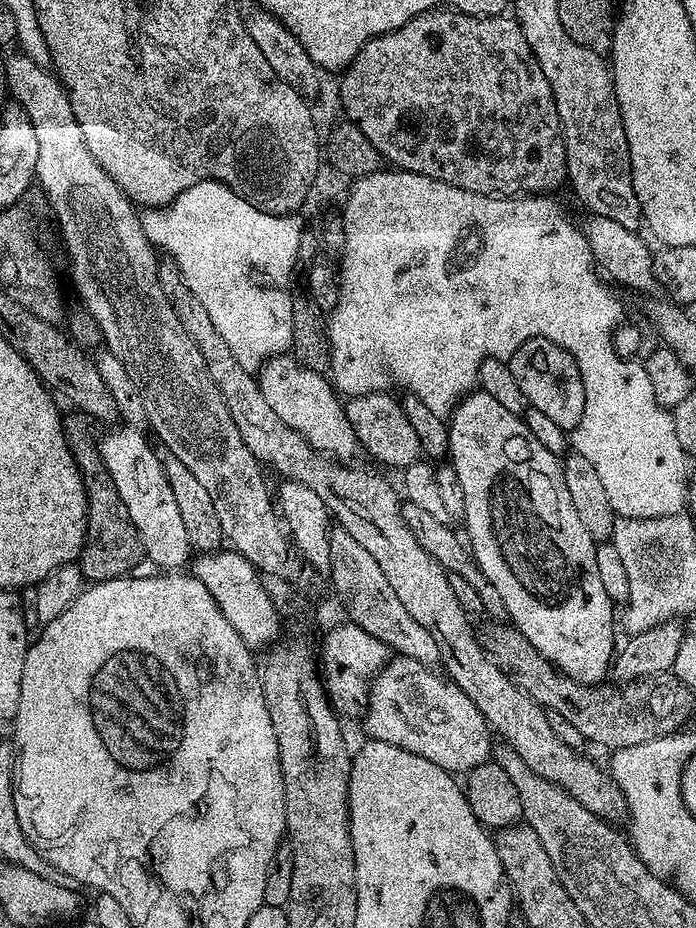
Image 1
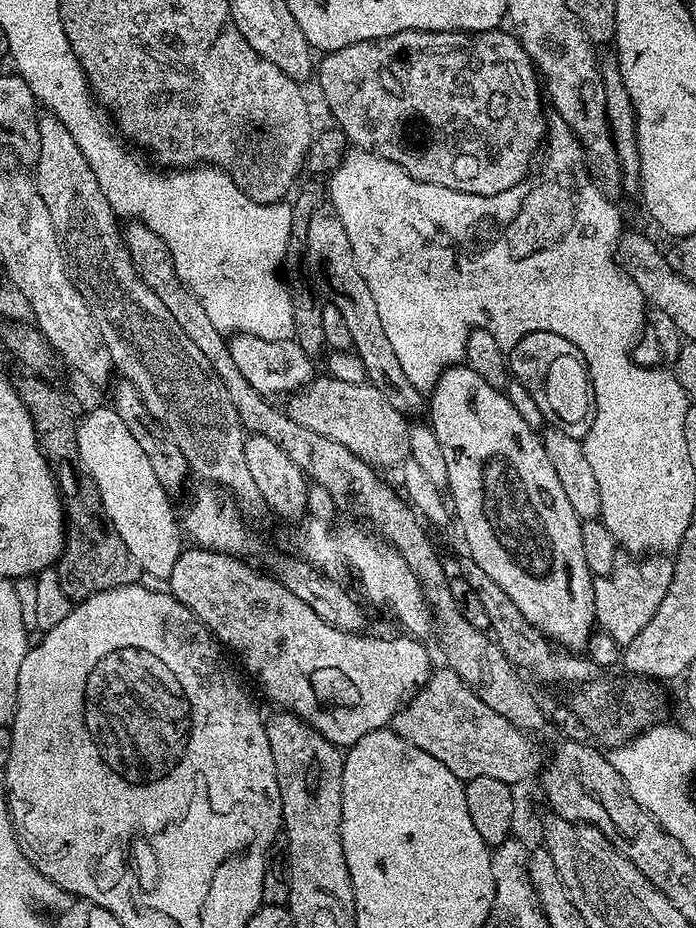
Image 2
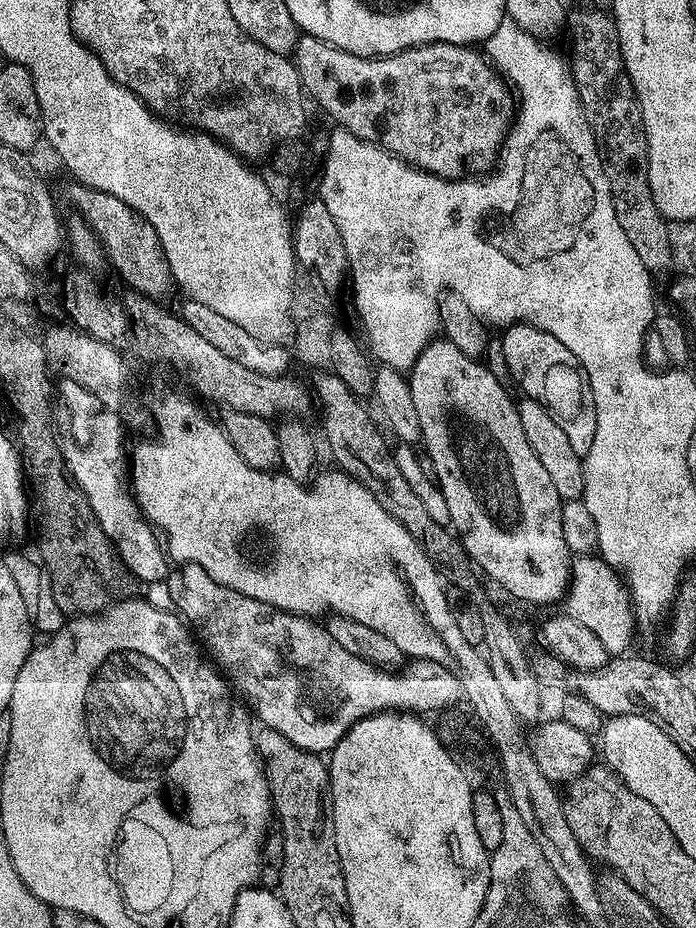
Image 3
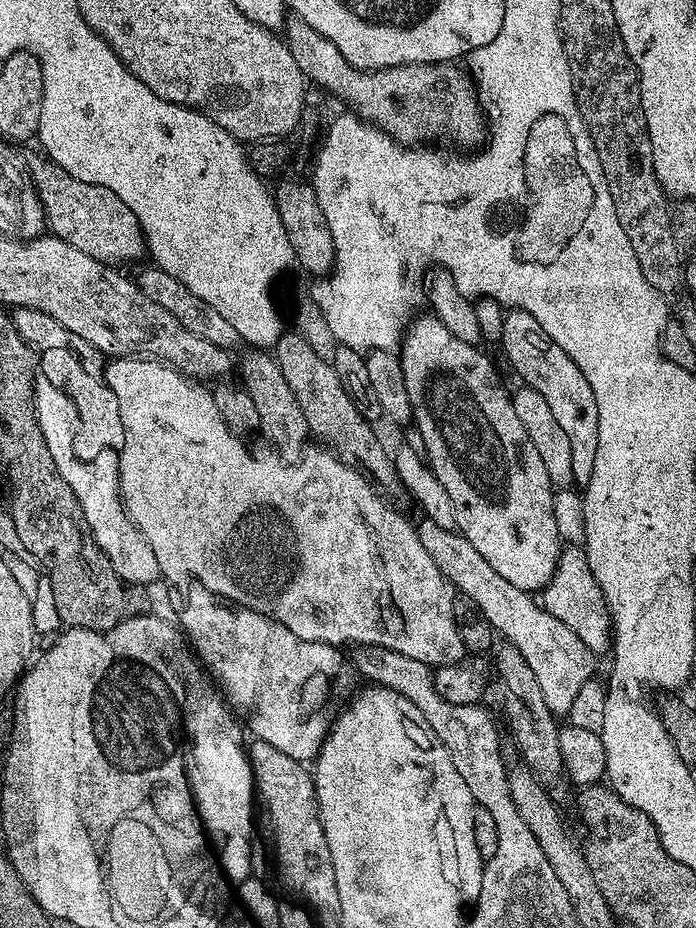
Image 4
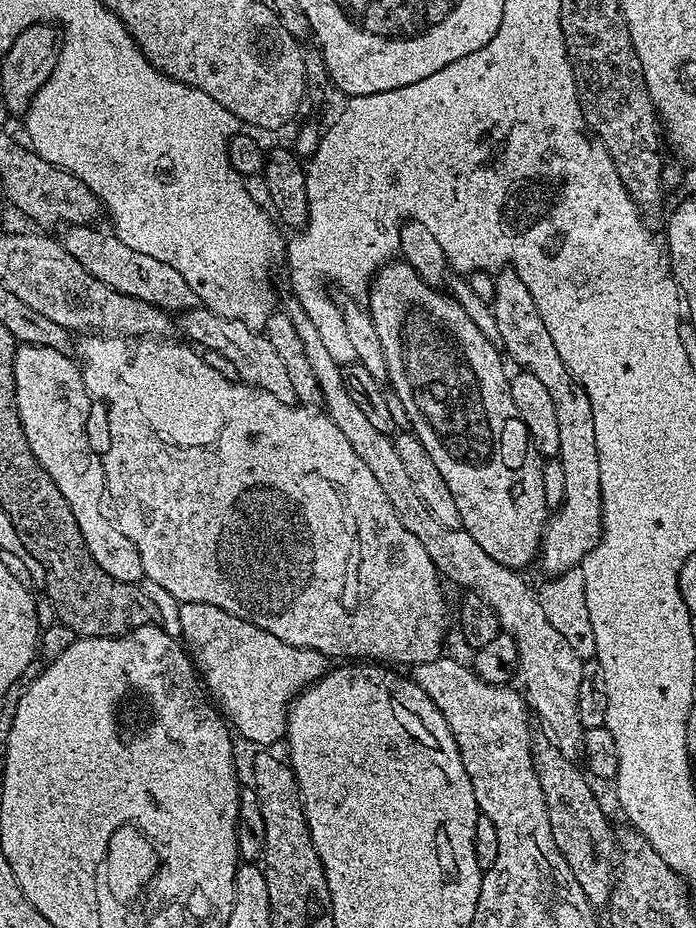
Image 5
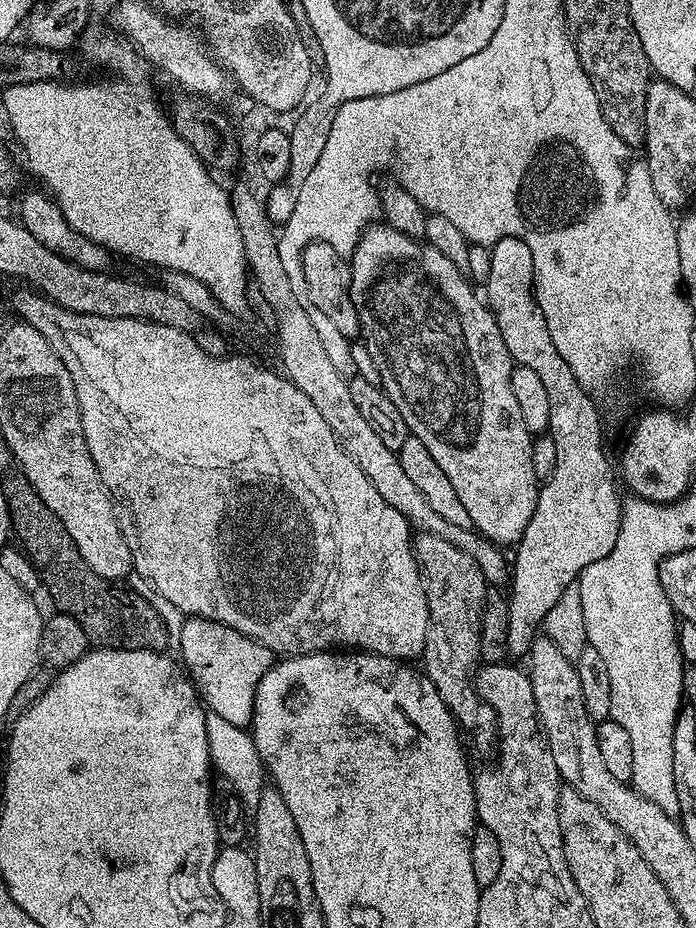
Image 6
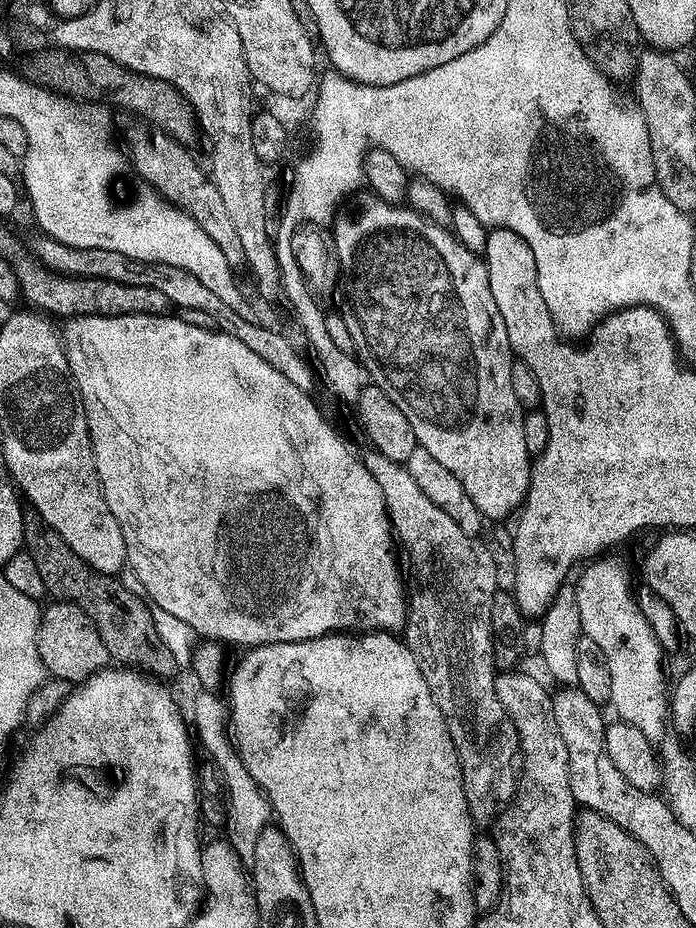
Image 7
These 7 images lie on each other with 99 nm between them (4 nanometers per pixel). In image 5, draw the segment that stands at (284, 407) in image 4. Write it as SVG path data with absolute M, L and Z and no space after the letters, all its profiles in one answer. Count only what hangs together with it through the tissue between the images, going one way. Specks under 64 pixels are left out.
M197 306L188 312L179 313L180 328L189 336L187 339L201 349L208 349L227 357L238 370L239 379L251 388L264 388L274 398L287 404L297 403L294 389L289 381L289 374L281 361L281 356L270 346L263 331L257 330L246 322L238 322L234 318L226 318L222 314L212 312L203 306Z

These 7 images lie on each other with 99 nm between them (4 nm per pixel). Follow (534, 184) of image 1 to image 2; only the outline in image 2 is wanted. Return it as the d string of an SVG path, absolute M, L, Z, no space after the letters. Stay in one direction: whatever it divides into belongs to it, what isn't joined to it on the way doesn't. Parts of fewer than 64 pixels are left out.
M406 30L399 32L393 36L387 36L381 40L367 40L366 42L358 42L346 46L342 50L334 50L327 53L323 57L324 60L319 61L318 64L318 80L320 76L320 92L324 95L324 104L328 107L328 112L333 116L335 127L344 131L349 145L355 146L359 151L372 152L375 156L386 158L390 162L394 162L398 166L402 166L402 170L406 170L406 174L410 174L418 182L426 182L434 186L446 186L446 190L458 190L466 194L482 194L483 196L493 196L494 194L502 194L502 190L510 190L510 186L518 186L518 182L522 182L529 175L530 169L528 167L532 164L532 159L537 159L538 153L541 151L542 145L546 140L546 133L548 131L549 117L544 116L544 112L540 109L540 96L542 100L542 80L536 71L536 67L532 65L532 60L526 54L526 50L521 46L519 40L515 35L508 30L493 30L490 32L431 32L430 30Z

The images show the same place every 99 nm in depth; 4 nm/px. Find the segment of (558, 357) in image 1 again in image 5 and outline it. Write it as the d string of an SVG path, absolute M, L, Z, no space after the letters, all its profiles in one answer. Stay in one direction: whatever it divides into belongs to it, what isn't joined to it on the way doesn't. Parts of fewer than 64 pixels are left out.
M512 270L500 275L495 277L496 293L491 308L498 324L498 333L501 334L503 351L511 363L513 360L517 364L517 369L534 374L546 386L554 400L555 413L558 414L558 459L566 476L566 494L560 508L549 515L544 539L540 542L538 564L548 574L559 574L580 565L586 554L590 554L590 550L600 543L602 498L598 454L596 445L590 439L588 400L580 383L566 370L562 358L558 358L554 338L550 338L550 330L546 330L546 322L542 322L542 314L522 278Z

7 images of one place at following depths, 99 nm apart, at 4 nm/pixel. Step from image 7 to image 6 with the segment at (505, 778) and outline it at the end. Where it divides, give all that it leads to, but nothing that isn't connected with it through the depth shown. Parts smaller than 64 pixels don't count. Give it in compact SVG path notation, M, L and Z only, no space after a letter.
M421 532L415 537L414 551L416 562L420 565L420 580L424 584L426 606L428 607L428 629L426 630L426 646L422 657L422 671L434 682L442 702L452 711L459 731L466 737L467 743L480 752L488 752L497 747L498 729L496 715L492 707L476 693L474 673L481 663L480 658L480 623L484 613L484 594L486 581L482 570L478 570L478 562L470 554L458 550L446 538L438 538L429 532Z

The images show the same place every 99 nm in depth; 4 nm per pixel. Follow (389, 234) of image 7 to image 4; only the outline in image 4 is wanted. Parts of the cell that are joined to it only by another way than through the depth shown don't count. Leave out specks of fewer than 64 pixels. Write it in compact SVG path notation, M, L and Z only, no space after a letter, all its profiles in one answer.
M417 315L407 325L402 343L398 348L398 355L402 366L402 374L406 374L406 394L410 394L412 420L414 425L416 424L417 430L420 431L421 442L424 443L424 448L422 447L423 455L426 457L429 466L434 470L438 482L442 482L446 494L450 494L450 502L454 502L455 531L465 536L470 542L470 546L474 546L474 550L478 550L478 554L482 554L482 558L486 558L486 562L490 562L490 566L494 566L496 573L502 574L502 578L506 578L506 582L518 586L518 590L523 592L529 594L539 593L550 582L562 547L557 523L554 520L554 485L550 482L550 474L546 474L546 466L538 454L538 449L534 447L534 442L530 442L530 434L526 434L526 428L523 426L522 420L514 414L512 397L509 389L500 380L493 357L491 355L489 357L483 356L477 345L467 344L460 338L455 337L454 334L450 334L450 331L446 330L446 326L436 315L419 316Z

